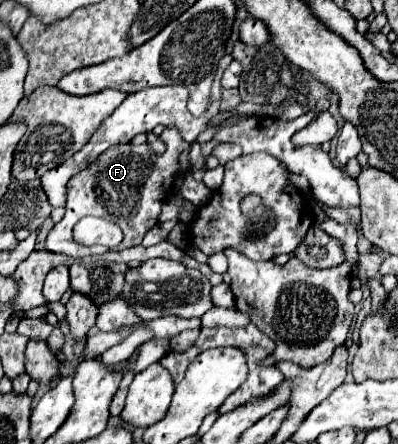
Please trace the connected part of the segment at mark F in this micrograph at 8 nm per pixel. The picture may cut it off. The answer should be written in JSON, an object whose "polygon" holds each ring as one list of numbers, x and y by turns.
{"polygon":[[165,127,165,131,159,135,159,139,165,143,163,153,153,153,149,143,143,145,113,145,107,151,99,155,87,169,83,169,79,175,73,175,67,183,67,211,59,223,53,225,53,229,47,235,45,247,55,253,65,253,69,257,85,257,93,255,92,246,78,244,73,240,73,227,75,223,85,217,101,217,107,221,113,221,123,231,123,241,113,247,113,251,121,251,127,247,135,247,141,243,145,233,159,223,161,207,167,203,167,199,175,193,175,179,179,173,187,173,191,169,189,163,189,151,191,145,181,139,177,127]]}

